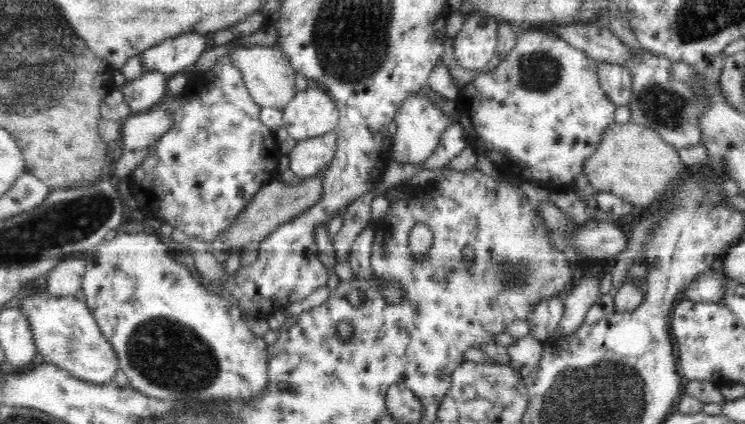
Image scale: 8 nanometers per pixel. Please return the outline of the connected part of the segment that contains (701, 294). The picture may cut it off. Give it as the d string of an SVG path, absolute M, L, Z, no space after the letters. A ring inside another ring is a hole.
M712 269L701 272L684 289L679 292L681 299L688 299L694 302L723 302L725 277L714 272Z

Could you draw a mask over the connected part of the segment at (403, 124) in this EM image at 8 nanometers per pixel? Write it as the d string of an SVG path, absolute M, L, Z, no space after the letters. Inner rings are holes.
M412 94L406 98L395 115L396 134L391 147L391 160L402 164L423 163L436 150L442 132L455 123L454 116L448 116L436 108L436 104L424 95Z

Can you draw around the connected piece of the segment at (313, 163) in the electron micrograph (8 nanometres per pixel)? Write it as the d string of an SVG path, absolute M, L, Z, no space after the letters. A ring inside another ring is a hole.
M335 129L326 134L299 140L289 155L289 168L297 178L319 177L335 157L337 149Z

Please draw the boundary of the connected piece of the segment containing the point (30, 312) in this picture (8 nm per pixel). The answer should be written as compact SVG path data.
M47 292L28 294L20 309L30 324L37 352L48 361L70 375L84 381L104 384L113 380L119 364L114 347L98 327L85 299L75 295L50 296Z

